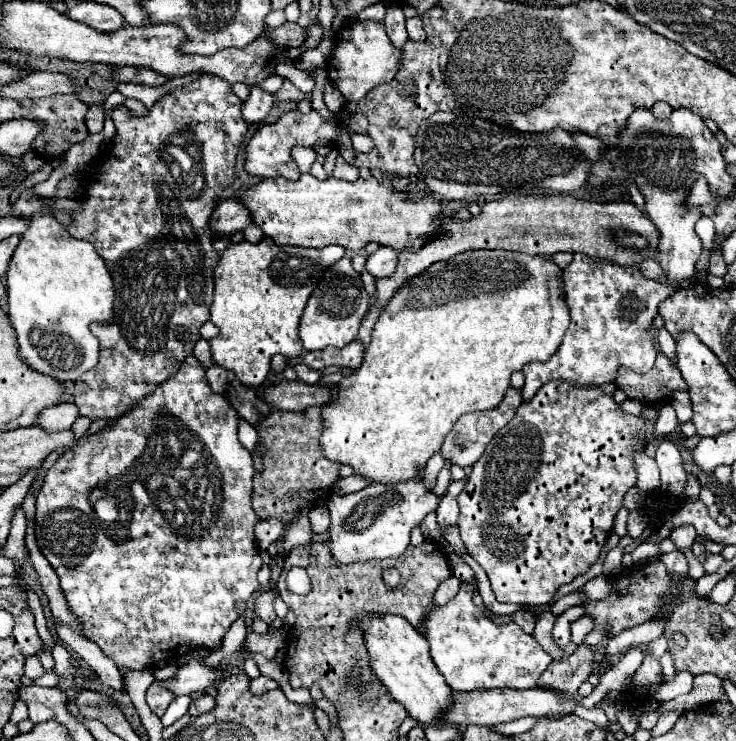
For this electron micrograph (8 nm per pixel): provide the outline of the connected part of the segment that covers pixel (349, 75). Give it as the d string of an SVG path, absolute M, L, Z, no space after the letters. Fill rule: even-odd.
M348 21L336 33L336 51L326 61L328 79L340 89L346 101L360 101L368 91L396 77L402 63L402 49L394 47L386 35L384 23L378 21Z

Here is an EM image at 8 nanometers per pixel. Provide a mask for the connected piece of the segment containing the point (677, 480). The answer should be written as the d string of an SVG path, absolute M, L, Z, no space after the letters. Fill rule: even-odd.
M660 441L654 459L660 467L662 493L668 493L672 497L682 497L684 495L684 483L686 483L686 471L682 467L680 449L672 441Z

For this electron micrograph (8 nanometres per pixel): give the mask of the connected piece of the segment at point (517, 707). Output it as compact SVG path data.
M532 687L524 691L512 689L492 689L492 691L472 691L472 693L454 693L454 705L444 715L444 721L456 725L498 725L506 721L514 721L520 717L552 717L552 715L568 715L576 707L580 707L580 695L568 695L564 691L552 691L546 687Z

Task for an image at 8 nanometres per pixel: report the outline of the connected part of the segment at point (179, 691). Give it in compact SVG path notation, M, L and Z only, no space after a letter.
M190 657L190 661L186 665L182 665L176 675L172 679L166 679L162 681L168 691L172 695L188 695L188 693L194 693L194 691L204 691L206 687L214 685L214 681L220 677L220 671L214 671L214 669L208 669L204 665L204 661L194 661Z

